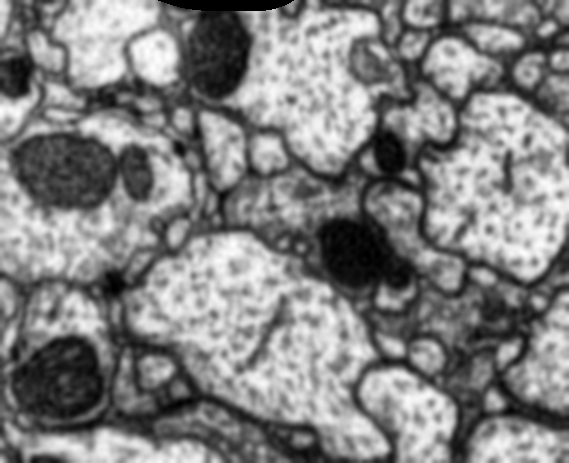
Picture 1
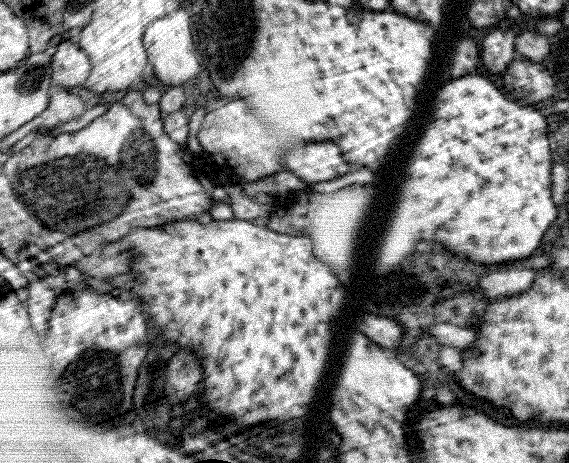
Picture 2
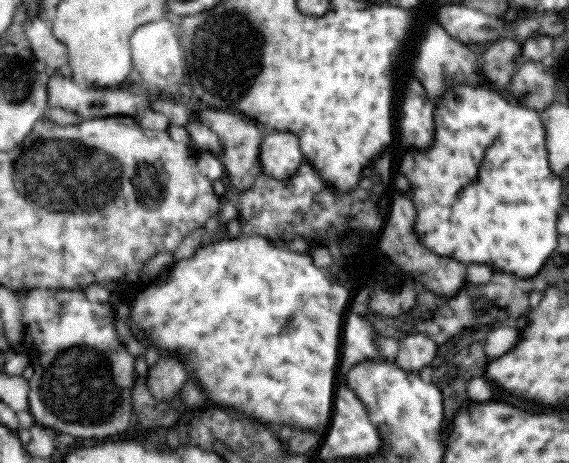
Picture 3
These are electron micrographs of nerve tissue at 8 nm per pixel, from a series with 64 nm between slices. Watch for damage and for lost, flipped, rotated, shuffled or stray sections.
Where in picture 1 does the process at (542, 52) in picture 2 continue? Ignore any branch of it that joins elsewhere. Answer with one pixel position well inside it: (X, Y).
(563, 59)

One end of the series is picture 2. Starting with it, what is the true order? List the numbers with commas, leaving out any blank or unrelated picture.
2, 1, 3

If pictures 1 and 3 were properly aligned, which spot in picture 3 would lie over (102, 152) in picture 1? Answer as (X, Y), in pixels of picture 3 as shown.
(110, 160)

